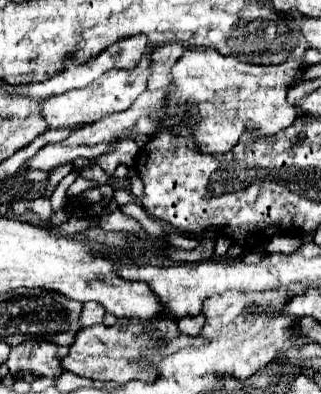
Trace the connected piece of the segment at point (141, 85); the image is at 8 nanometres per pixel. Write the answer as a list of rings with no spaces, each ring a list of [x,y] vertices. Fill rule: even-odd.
[[[111,71],[83,89],[71,89],[71,91],[65,91],[63,95],[55,95],[55,97],[45,99],[41,105],[41,115],[47,121],[49,131],[73,129],[77,125],[89,125],[89,123],[95,123],[95,121],[107,117],[107,115],[129,109],[133,105],[133,101],[145,91],[145,81],[147,81],[147,73],[145,73],[145,77],[137,77],[137,81],[129,81],[129,73]]]

